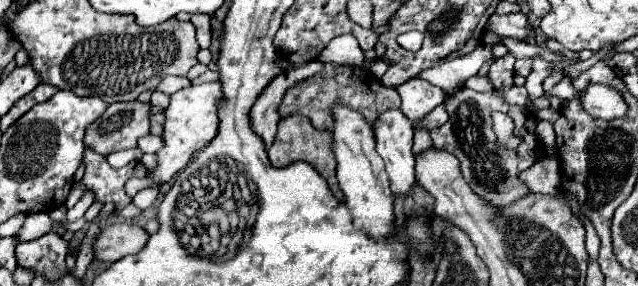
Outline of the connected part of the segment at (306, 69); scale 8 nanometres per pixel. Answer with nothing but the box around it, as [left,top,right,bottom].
[251,62,323,148]

